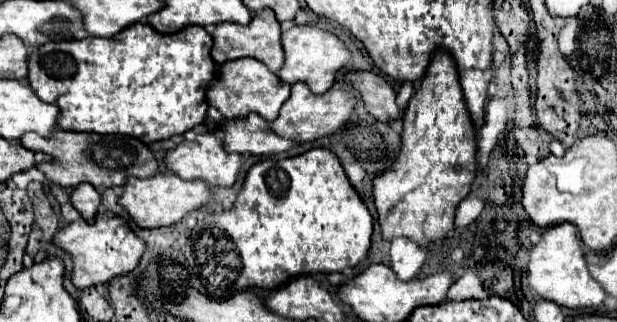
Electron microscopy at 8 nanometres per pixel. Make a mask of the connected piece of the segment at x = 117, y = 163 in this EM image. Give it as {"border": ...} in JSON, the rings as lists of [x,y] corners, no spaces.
{"border":[[[62,130],[58,138],[38,138],[38,134],[28,134],[20,144],[32,150],[50,154],[54,162],[50,162],[50,166],[38,166],[38,170],[42,170],[50,182],[66,188],[68,186],[74,188],[78,184],[88,182],[98,192],[104,192],[106,188],[112,188],[112,186],[124,186],[128,176],[152,178],[160,172],[160,164],[156,160],[156,154],[150,150],[150,146],[132,136]]]}

